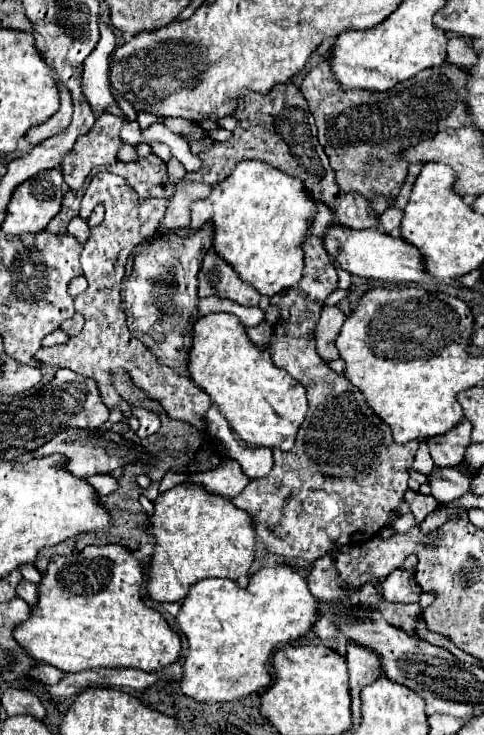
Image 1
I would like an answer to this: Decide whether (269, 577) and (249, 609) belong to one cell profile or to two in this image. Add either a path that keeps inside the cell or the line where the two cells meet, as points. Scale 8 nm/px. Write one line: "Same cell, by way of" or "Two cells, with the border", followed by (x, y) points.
Same cell, by way of (250, 609)

